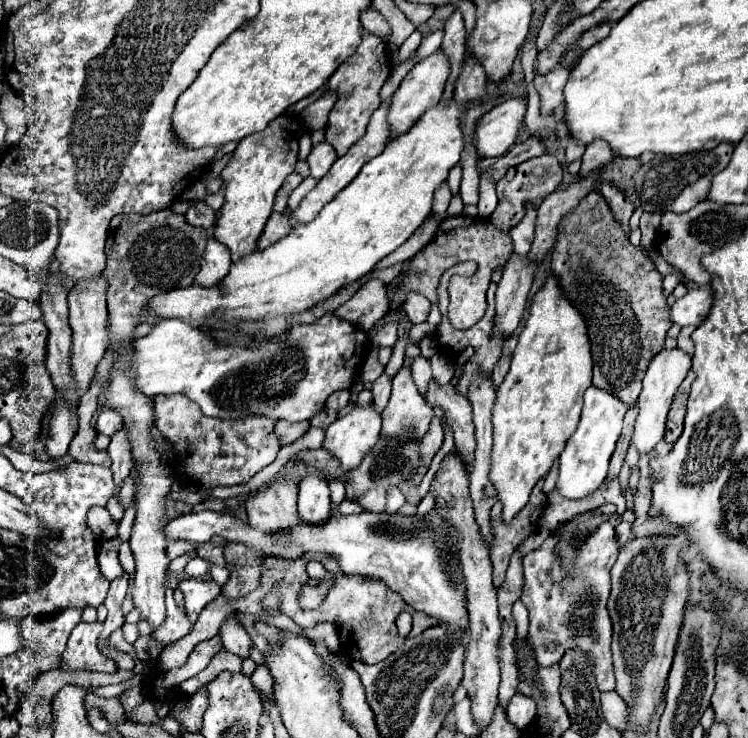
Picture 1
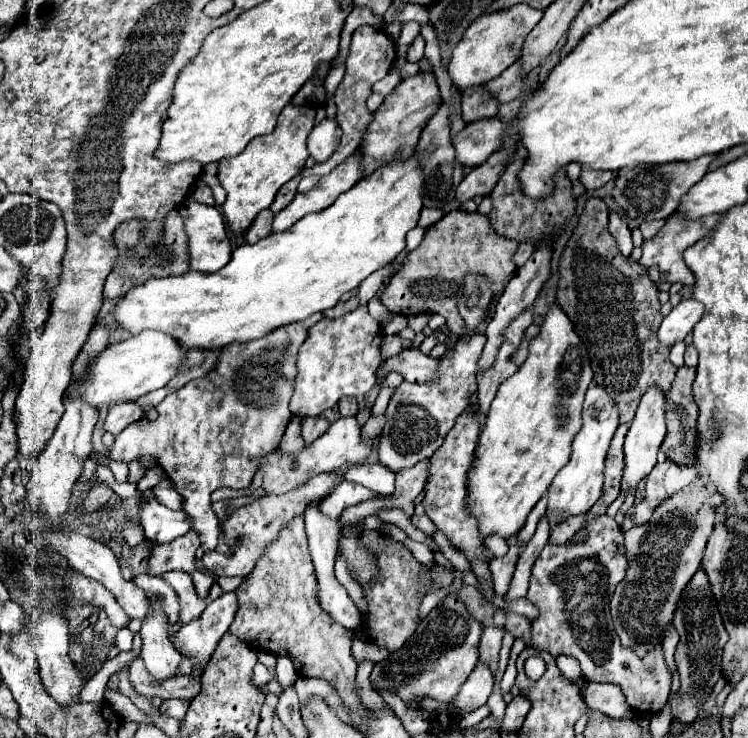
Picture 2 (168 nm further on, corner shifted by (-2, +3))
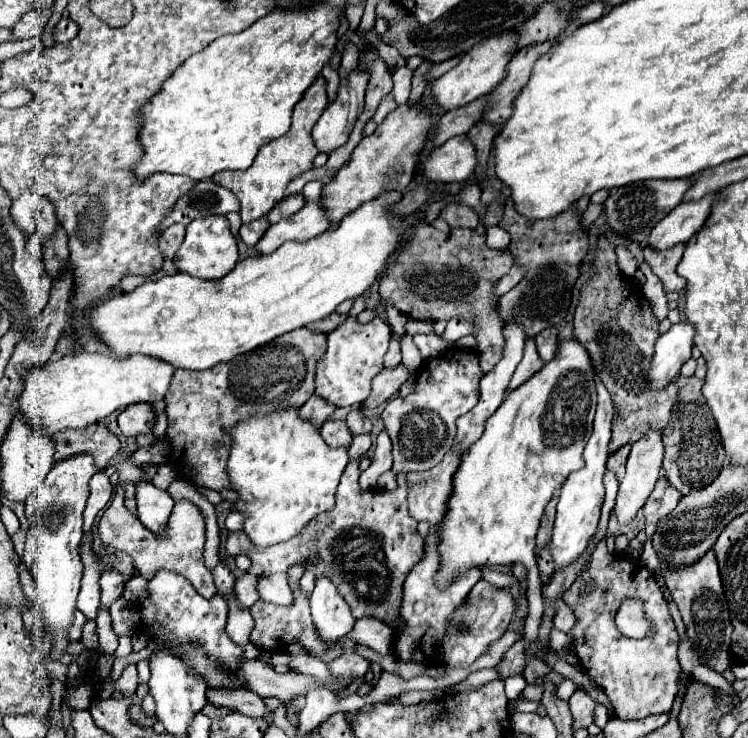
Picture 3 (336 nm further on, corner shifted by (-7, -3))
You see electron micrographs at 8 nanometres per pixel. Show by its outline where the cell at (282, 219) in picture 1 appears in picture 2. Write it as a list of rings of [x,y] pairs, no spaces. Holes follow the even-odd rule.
[[[265,209],[263,213],[259,213],[259,217],[255,219],[255,223],[251,225],[251,229],[245,233],[245,241],[247,243],[257,243],[259,239],[271,235],[271,223],[273,223],[273,211]]]

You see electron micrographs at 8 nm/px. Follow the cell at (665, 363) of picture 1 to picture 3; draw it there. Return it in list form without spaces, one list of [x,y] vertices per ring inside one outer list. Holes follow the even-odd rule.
[[[650,431],[648,435],[644,435],[644,439],[636,441],[630,449],[628,455],[628,463],[626,463],[626,475],[620,481],[620,491],[616,497],[616,505],[614,505],[614,515],[620,523],[620,527],[626,527],[632,523],[632,519],[636,517],[636,513],[644,507],[644,503],[648,501],[658,475],[660,475],[660,467],[662,467],[662,455],[664,455],[664,445],[662,445],[662,435],[656,431]]]

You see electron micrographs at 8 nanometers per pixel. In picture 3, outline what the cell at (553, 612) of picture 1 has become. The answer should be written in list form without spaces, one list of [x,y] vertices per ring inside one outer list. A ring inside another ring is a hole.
[[[600,541],[588,571],[574,581],[562,599],[574,609],[578,617],[570,639],[582,669],[596,685],[606,691],[616,715],[620,719],[644,719],[648,715],[668,713],[672,709],[678,691],[678,677],[682,671],[676,657],[680,637],[654,575],[640,561],[630,561],[630,557],[622,555],[610,557],[606,543]],[[588,577],[594,579],[594,591],[586,597],[580,597]],[[624,599],[640,599],[644,603],[646,619],[652,623],[652,633],[644,639],[628,639],[618,633],[614,615]]]

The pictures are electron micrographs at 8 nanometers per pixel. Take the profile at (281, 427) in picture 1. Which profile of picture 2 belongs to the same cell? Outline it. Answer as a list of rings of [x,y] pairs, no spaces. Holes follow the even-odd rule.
[[[301,417],[301,437],[305,443],[313,443],[319,435],[323,435],[329,429],[329,421],[323,417]]]

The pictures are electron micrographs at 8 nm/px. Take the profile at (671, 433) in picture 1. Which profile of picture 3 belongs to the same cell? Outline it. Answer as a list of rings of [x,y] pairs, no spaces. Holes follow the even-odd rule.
[[[678,377],[678,403],[672,409],[672,419],[668,427],[662,433],[664,443],[664,473],[668,483],[680,491],[680,495],[688,495],[694,489],[708,487],[720,473],[726,451],[720,441],[720,433],[716,427],[716,421],[710,413],[710,407],[706,405],[706,399],[702,395],[704,381],[696,377]]]

